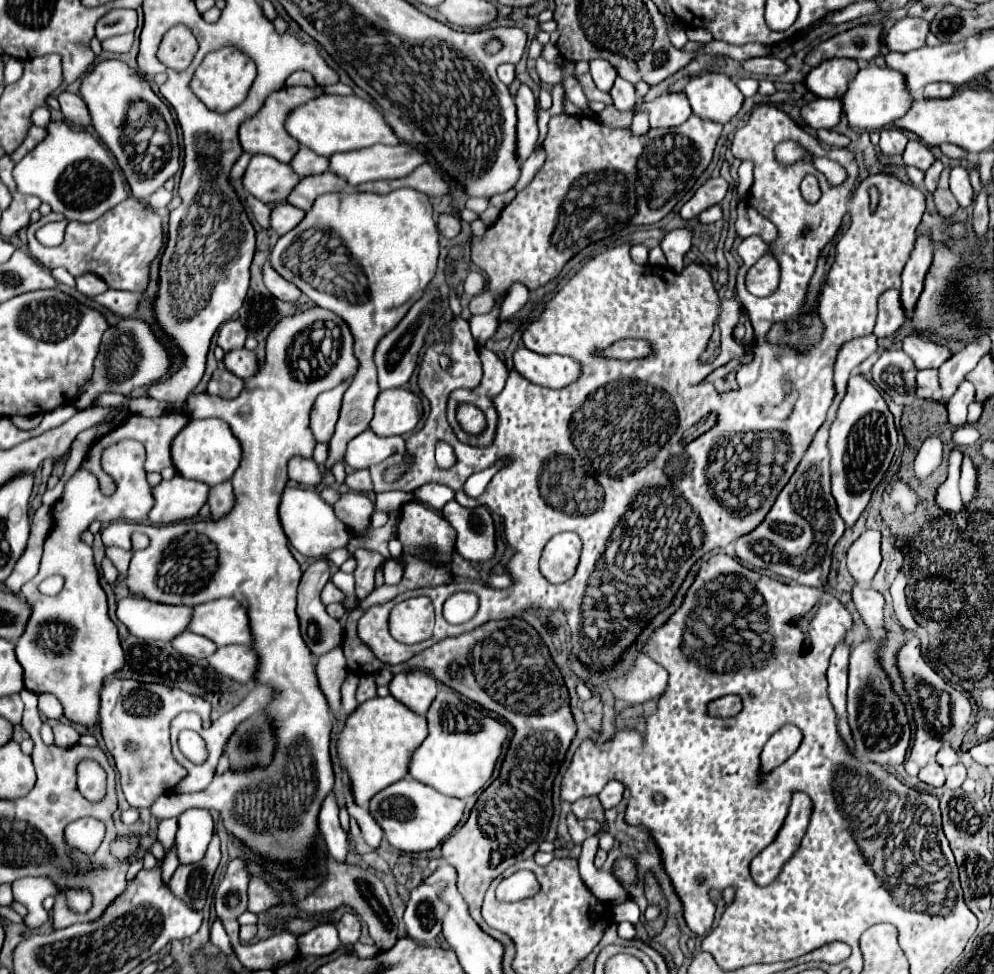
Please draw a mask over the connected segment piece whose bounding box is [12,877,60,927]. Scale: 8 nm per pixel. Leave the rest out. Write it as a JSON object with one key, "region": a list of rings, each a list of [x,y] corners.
{"region":[[[24,877],[12,883],[14,901],[22,903],[28,909],[28,915],[24,919],[30,927],[40,927],[45,923],[42,901],[48,895],[58,895],[60,887],[48,877]]]}

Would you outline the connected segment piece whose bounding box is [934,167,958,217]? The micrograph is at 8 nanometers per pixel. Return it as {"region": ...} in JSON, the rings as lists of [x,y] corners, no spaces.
{"region":[[[946,167],[946,169],[942,171],[938,189],[934,191],[934,203],[936,203],[936,209],[938,209],[938,213],[944,215],[944,217],[950,217],[950,215],[958,209],[958,203],[956,203],[954,195],[950,193],[949,175],[950,169]]]}

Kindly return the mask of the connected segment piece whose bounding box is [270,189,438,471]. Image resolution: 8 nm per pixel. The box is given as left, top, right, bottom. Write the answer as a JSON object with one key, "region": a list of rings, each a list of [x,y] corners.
{"region":[[[396,189],[386,195],[360,191],[340,191],[320,195],[314,201],[312,209],[306,211],[306,217],[298,223],[298,227],[282,235],[274,245],[270,255],[272,267],[284,279],[294,283],[304,295],[308,295],[318,307],[334,311],[350,325],[356,345],[354,353],[360,361],[360,367],[342,399],[340,419],[336,425],[336,433],[330,441],[328,459],[324,463],[326,471],[330,471],[332,465],[344,459],[348,441],[368,429],[374,415],[374,403],[380,393],[380,387],[376,383],[376,367],[372,361],[374,349],[378,341],[400,323],[400,319],[408,313],[412,303],[416,303],[422,297],[426,285],[434,277],[436,261],[438,261],[438,229],[432,217],[432,205],[428,201],[428,195],[414,189]]]}

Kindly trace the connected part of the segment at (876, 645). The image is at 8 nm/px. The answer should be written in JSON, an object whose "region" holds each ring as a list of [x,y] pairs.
{"region":[[[854,587],[854,605],[868,627],[868,639],[854,647],[850,655],[850,675],[848,675],[848,725],[852,727],[852,741],[856,745],[856,755],[864,761],[874,761],[884,767],[902,765],[906,751],[910,747],[910,721],[902,699],[892,689],[892,681],[880,665],[878,651],[886,639],[884,625],[884,597],[874,589]]]}

